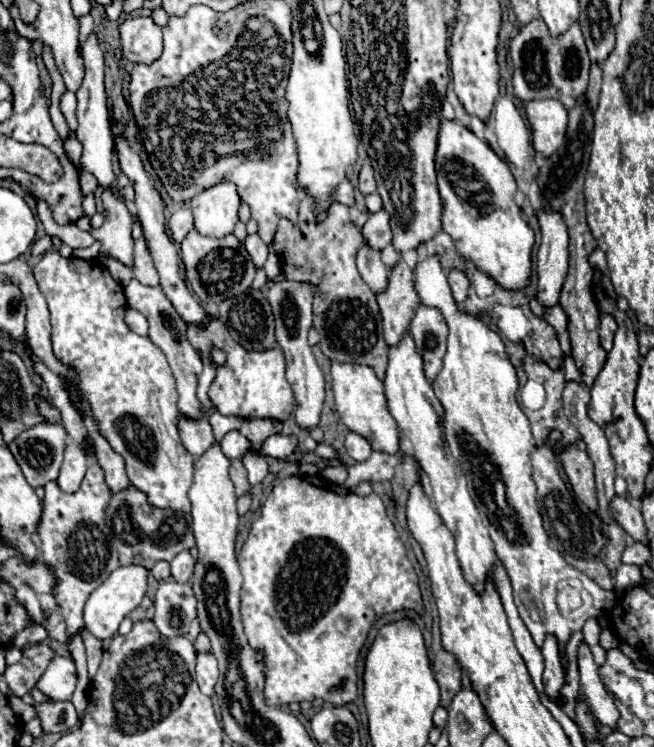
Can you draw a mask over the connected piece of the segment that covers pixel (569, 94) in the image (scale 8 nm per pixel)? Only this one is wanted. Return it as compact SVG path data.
M542 18L524 24L520 32L514 36L510 44L510 56L514 64L512 84L514 94L522 100L540 100L548 96L556 96L564 102L566 108L572 108L576 98L586 92L588 88L588 70L590 70L590 56L588 48L580 30L580 24L574 22L564 34L550 36L548 26Z

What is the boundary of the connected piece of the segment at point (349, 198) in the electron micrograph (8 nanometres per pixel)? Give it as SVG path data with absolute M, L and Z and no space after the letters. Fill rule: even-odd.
M344 180L342 184L338 184L338 188L336 188L336 192L334 192L334 198L336 198L338 202L342 202L342 204L346 204L346 206L352 208L354 196L352 196L352 184L350 184L350 180Z

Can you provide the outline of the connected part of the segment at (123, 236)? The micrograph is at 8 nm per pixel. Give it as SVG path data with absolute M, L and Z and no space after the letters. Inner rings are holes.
M112 192L102 194L104 210L104 224L98 230L92 230L92 236L100 242L100 264L104 260L114 258L124 266L134 264L134 240L132 240L132 214L128 212L124 200L114 196Z

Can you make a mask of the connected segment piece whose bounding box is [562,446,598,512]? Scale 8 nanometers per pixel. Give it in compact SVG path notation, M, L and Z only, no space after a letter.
M570 446L562 454L562 466L578 500L582 500L592 512L596 512L598 498L596 498L596 482L594 482L594 464L588 458L588 454L578 450L576 446Z

